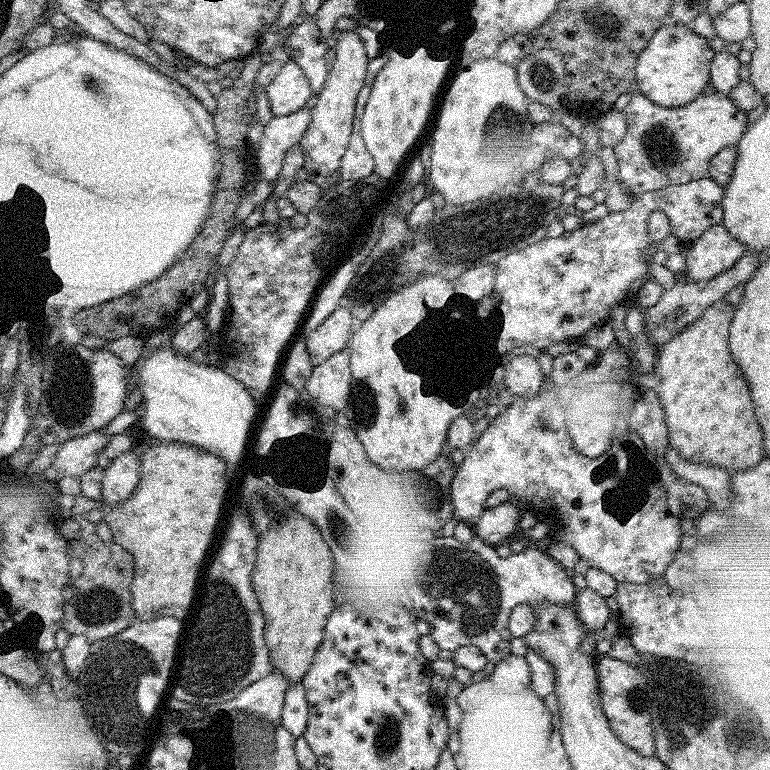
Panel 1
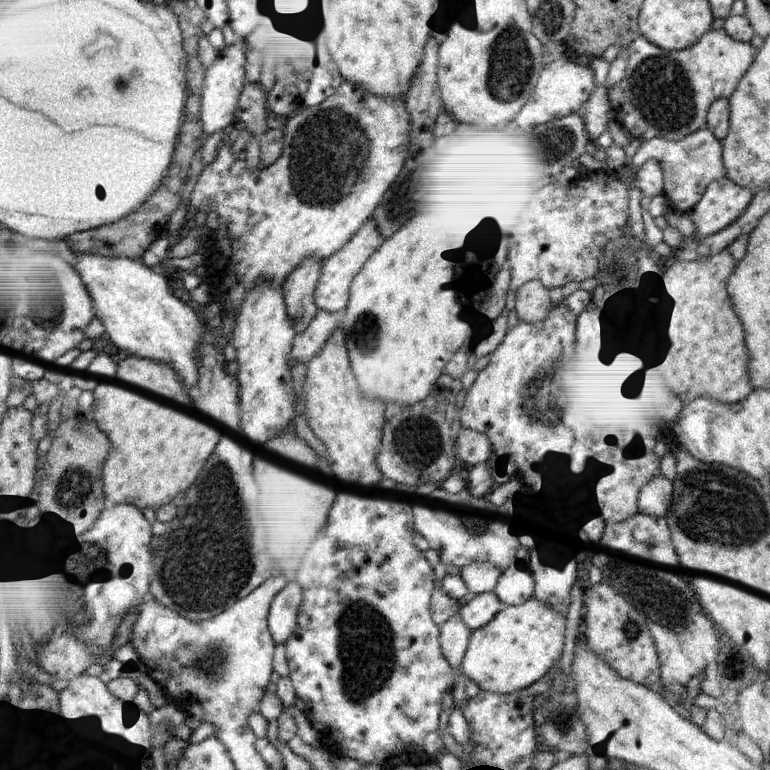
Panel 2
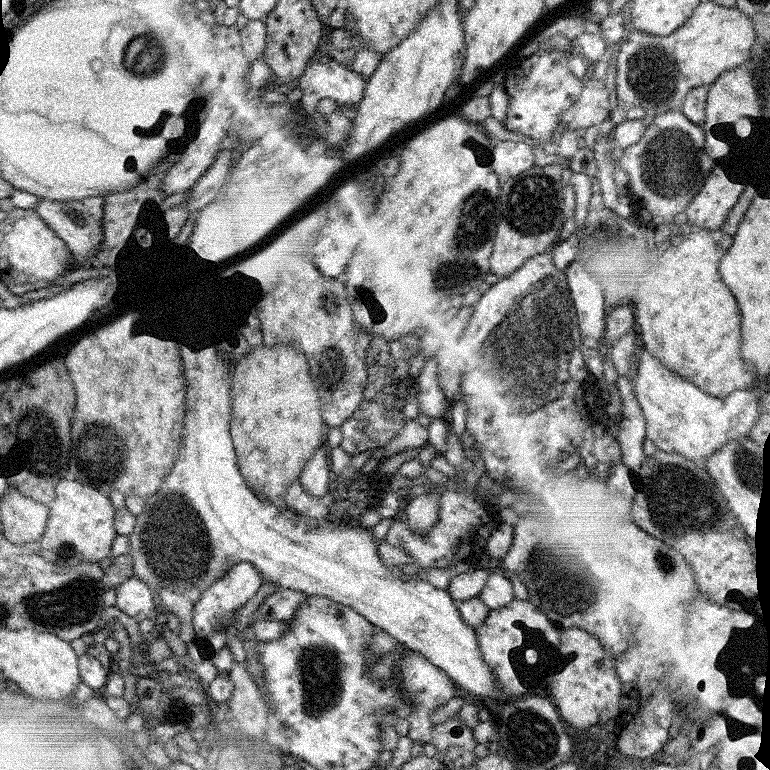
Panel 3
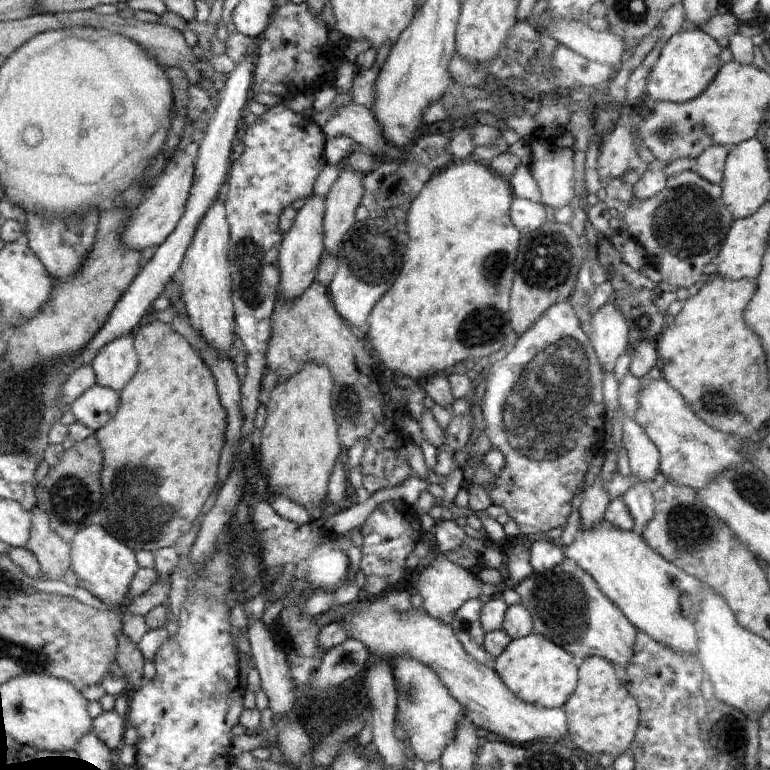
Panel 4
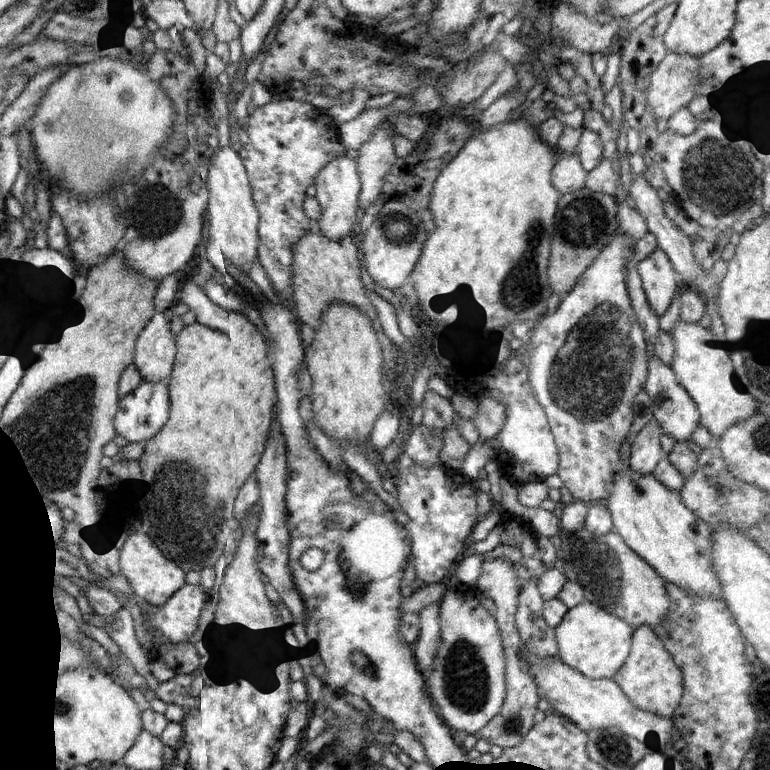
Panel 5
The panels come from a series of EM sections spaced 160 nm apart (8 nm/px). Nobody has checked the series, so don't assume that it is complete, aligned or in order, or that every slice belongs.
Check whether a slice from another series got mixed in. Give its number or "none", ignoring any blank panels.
none

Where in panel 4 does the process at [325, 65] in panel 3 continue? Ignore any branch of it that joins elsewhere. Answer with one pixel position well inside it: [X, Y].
[358, 123]

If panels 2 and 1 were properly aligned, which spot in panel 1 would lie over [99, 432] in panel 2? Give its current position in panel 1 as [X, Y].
[122, 547]

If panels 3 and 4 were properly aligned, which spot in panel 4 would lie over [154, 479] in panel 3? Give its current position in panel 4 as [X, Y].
[181, 528]

